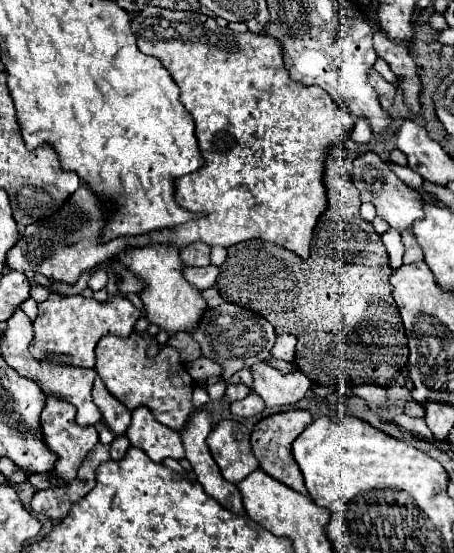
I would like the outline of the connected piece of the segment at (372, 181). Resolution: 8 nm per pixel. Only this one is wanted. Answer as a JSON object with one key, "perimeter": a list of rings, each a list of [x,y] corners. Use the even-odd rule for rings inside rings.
{"perimeter":[[[364,153],[364,155],[360,155],[354,161],[354,171],[360,171],[354,177],[354,185],[360,191],[362,201],[374,203],[378,215],[384,217],[390,223],[390,227],[394,227],[398,231],[404,231],[404,229],[410,231],[416,221],[424,219],[420,193],[414,191],[414,189],[410,189],[410,187],[406,187],[376,153]]]}

